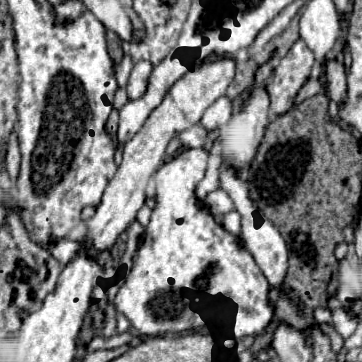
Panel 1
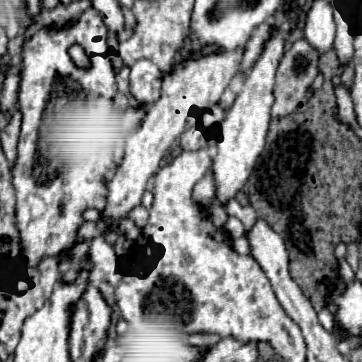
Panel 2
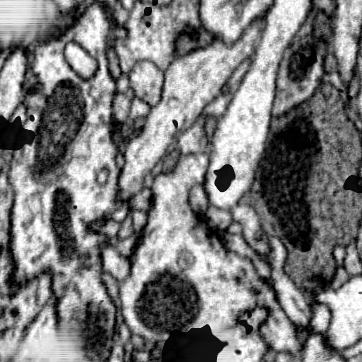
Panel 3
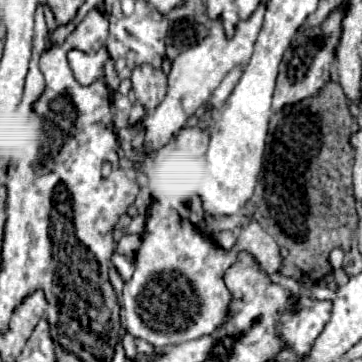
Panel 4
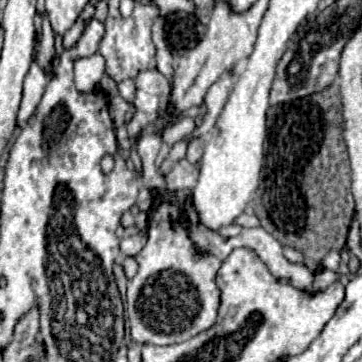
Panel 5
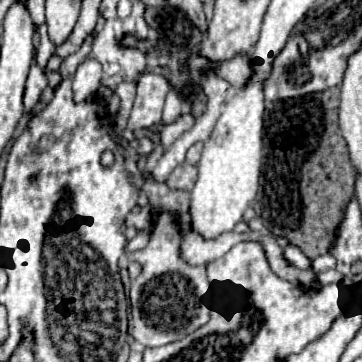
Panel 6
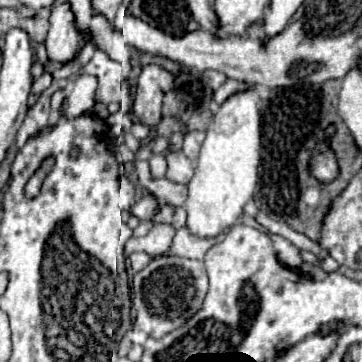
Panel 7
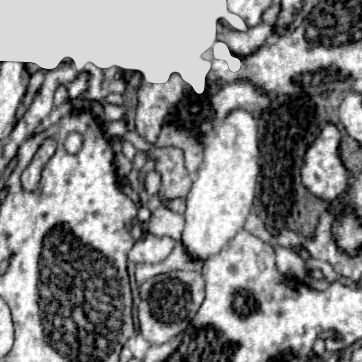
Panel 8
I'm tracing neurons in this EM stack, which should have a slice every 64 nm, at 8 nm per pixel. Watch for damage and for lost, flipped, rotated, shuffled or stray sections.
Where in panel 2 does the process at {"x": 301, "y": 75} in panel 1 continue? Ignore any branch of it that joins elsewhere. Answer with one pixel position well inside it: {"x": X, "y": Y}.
{"x": 299, "y": 67}

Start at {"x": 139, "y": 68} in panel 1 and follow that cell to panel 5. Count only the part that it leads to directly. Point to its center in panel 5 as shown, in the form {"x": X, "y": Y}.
{"x": 153, "y": 90}

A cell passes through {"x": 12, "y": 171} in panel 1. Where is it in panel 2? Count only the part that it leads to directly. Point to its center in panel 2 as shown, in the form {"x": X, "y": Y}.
{"x": 9, "y": 139}

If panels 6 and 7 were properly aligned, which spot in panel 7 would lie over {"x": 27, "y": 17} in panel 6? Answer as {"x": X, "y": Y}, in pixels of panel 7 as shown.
{"x": 27, "y": 27}

